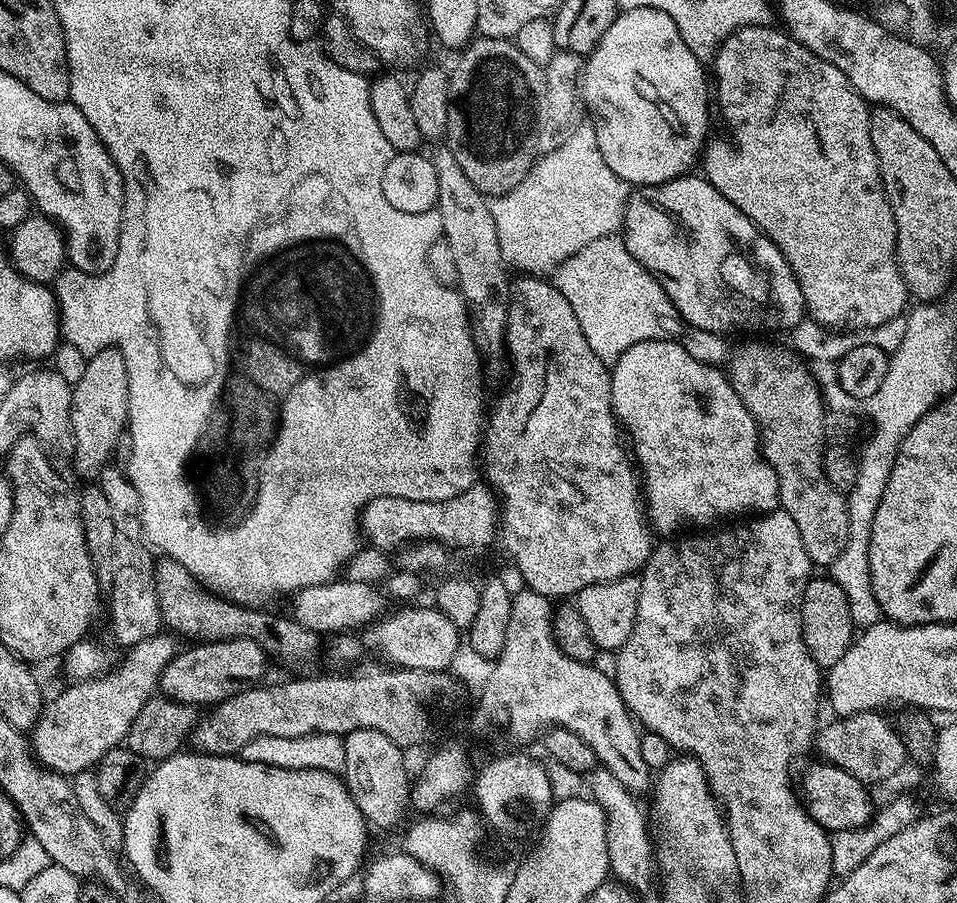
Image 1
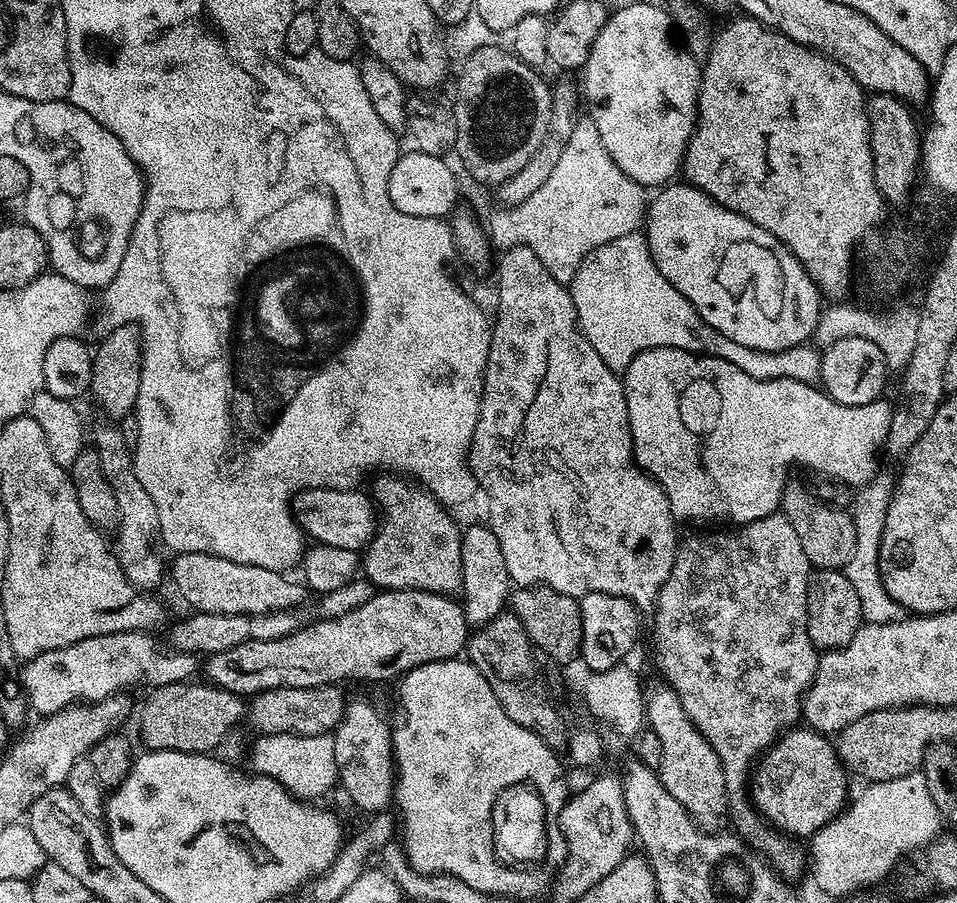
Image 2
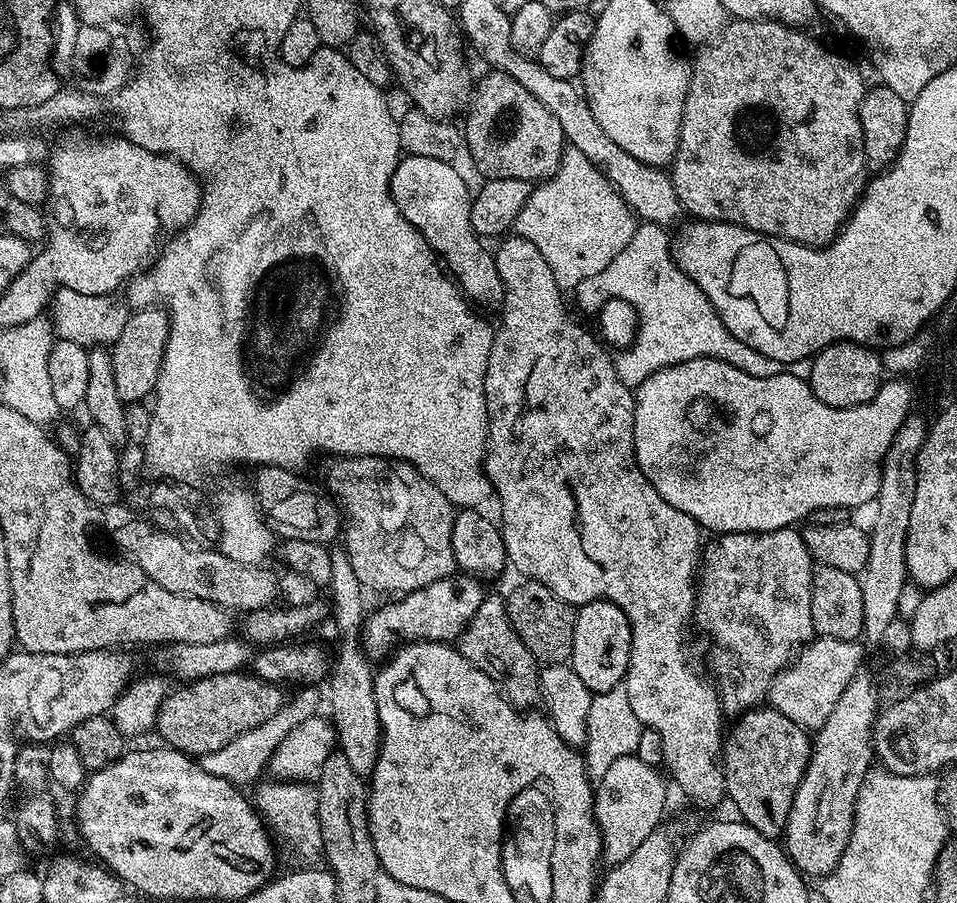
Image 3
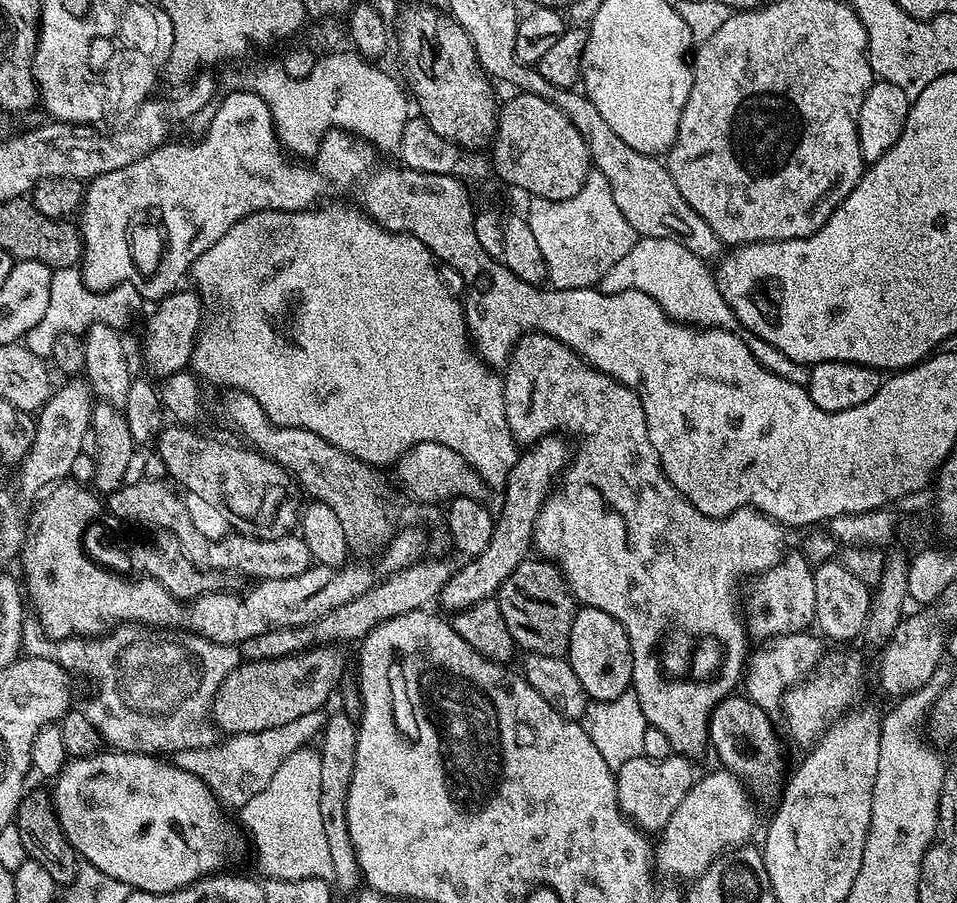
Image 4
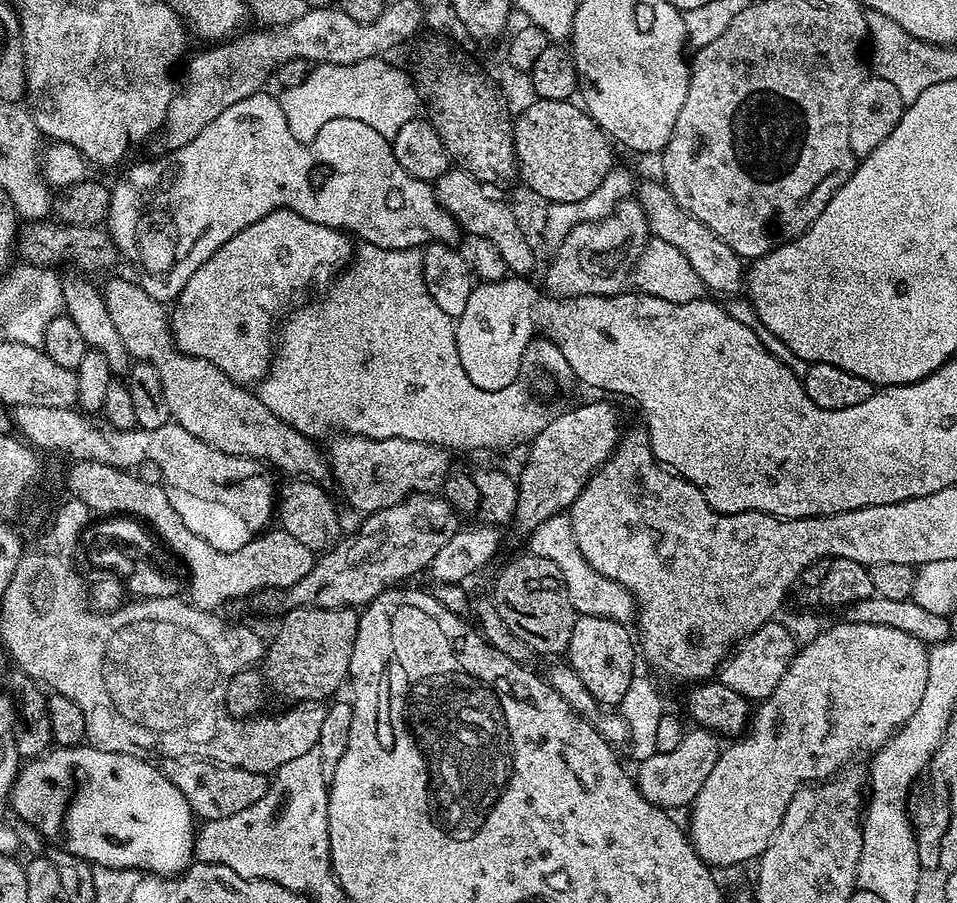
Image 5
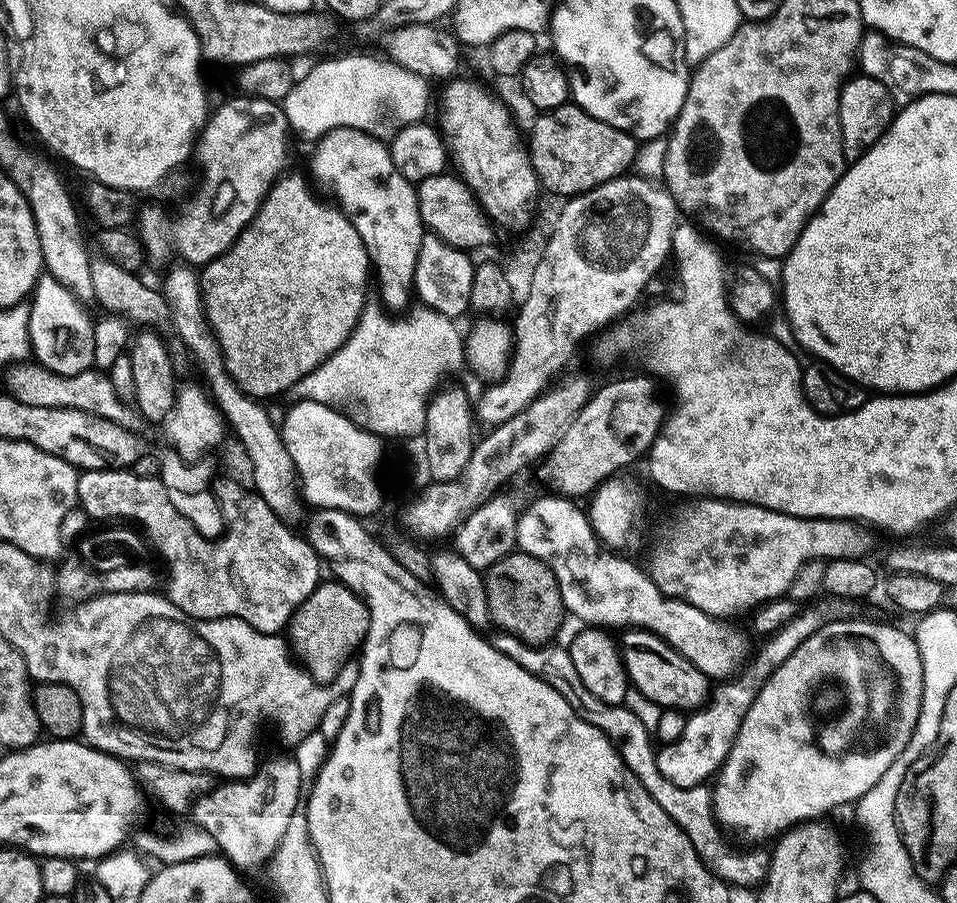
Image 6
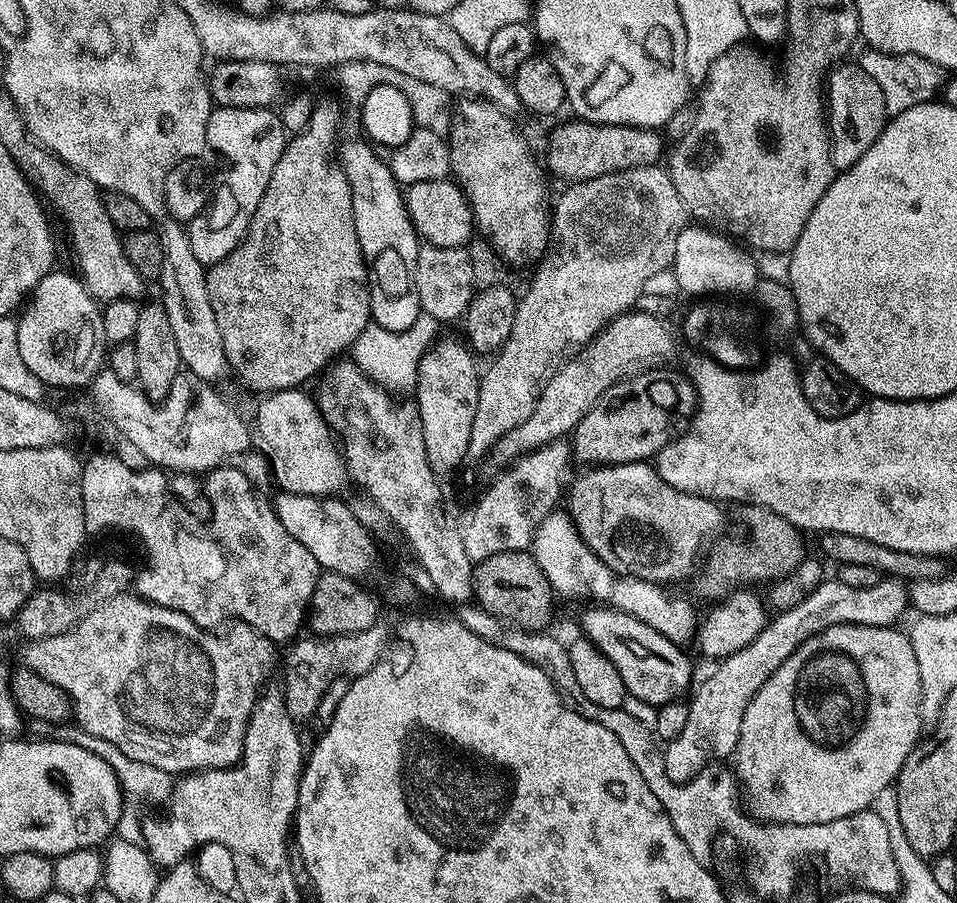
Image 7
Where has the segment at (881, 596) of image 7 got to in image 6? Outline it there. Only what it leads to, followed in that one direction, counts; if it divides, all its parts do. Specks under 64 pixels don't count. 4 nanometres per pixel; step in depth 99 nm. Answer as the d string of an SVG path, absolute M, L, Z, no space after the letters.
M805 609L786 626L771 633L765 639L768 641L761 648L760 657L757 660L755 657L743 669L742 677L744 676L746 683L752 685L732 684L736 682L717 683L711 689L708 704L695 709L688 716L686 730L682 730L682 738L678 738L678 742L673 744L663 745L657 751L656 765L660 773L679 788L693 788L711 781L730 754L730 746L742 726L742 718L746 718L746 710L750 710L756 697L754 689L762 687L770 678L770 674L774 674L774 670L782 666L782 662L786 662L786 658L790 658L790 654L794 654L794 650L798 650L798 646L802 646L802 642L806 642L806 638L813 636L825 623L826 617L820 611Z

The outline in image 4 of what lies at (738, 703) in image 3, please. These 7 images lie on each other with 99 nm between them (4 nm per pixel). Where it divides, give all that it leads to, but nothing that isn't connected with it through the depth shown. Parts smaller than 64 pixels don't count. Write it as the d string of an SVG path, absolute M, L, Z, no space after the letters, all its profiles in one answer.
M789 551L784 559L778 561L772 568L759 573L756 580L748 588L748 612L746 608L746 624L751 635L760 642L769 638L785 636L791 632L807 632L813 627L816 611L814 610L814 568L808 564L799 551Z

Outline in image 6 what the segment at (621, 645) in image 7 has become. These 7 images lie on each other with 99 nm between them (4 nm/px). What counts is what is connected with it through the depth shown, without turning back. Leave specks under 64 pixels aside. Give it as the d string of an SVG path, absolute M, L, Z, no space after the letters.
M628 630L623 633L622 655L624 668L628 671L631 687L655 704L664 708L677 708L688 714L703 708L709 702L710 681L698 666L691 664L678 650L671 648L661 636L643 630Z

